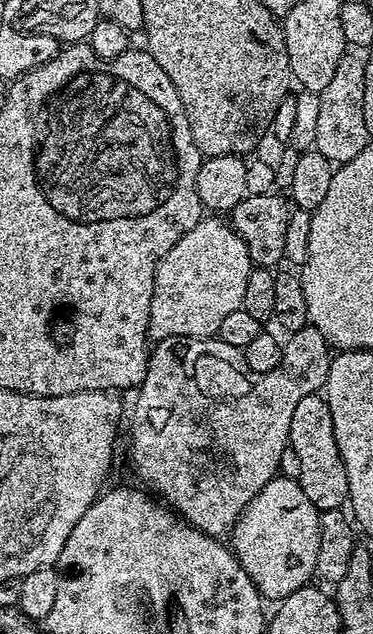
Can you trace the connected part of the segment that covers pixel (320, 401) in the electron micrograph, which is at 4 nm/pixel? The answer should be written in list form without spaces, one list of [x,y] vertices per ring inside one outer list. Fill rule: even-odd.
[[[322,393],[305,396],[297,404],[293,420],[289,420],[287,440],[299,458],[301,474],[298,481],[305,496],[313,500],[320,512],[346,507],[349,502],[349,476],[337,448],[337,436],[333,436],[333,416],[329,413],[329,404]]]

